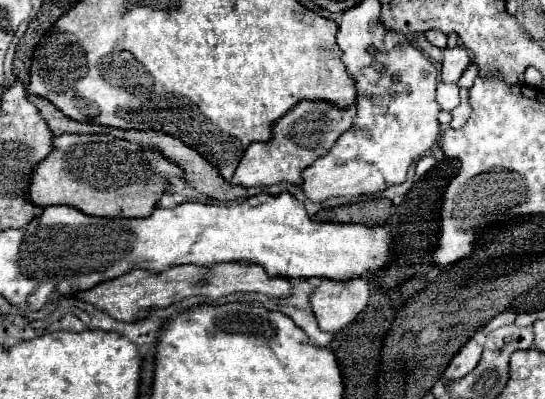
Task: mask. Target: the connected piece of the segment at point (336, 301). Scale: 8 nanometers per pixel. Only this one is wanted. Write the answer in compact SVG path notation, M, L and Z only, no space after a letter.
M364 278L354 282L322 280L310 294L310 306L320 330L338 332L348 326L368 304L370 288Z

